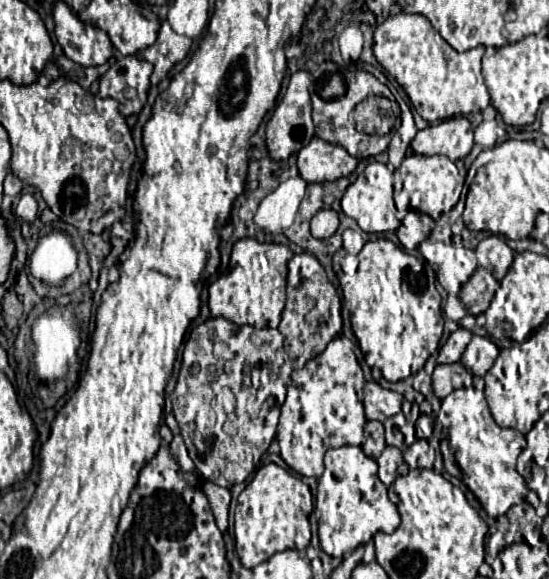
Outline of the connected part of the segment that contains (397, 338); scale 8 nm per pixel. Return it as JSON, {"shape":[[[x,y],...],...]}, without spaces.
{"shape":[[[378,238],[366,242],[360,254],[352,256],[340,250],[334,254],[334,272],[338,274],[338,282],[342,288],[342,296],[350,306],[350,320],[354,336],[358,338],[358,346],[364,352],[364,360],[370,368],[380,368],[382,376],[388,382],[398,382],[412,376],[420,370],[430,354],[438,350],[442,338],[442,308],[440,308],[440,294],[432,276],[426,274],[424,264],[418,262],[414,256],[406,254],[400,246],[386,238]]]}

